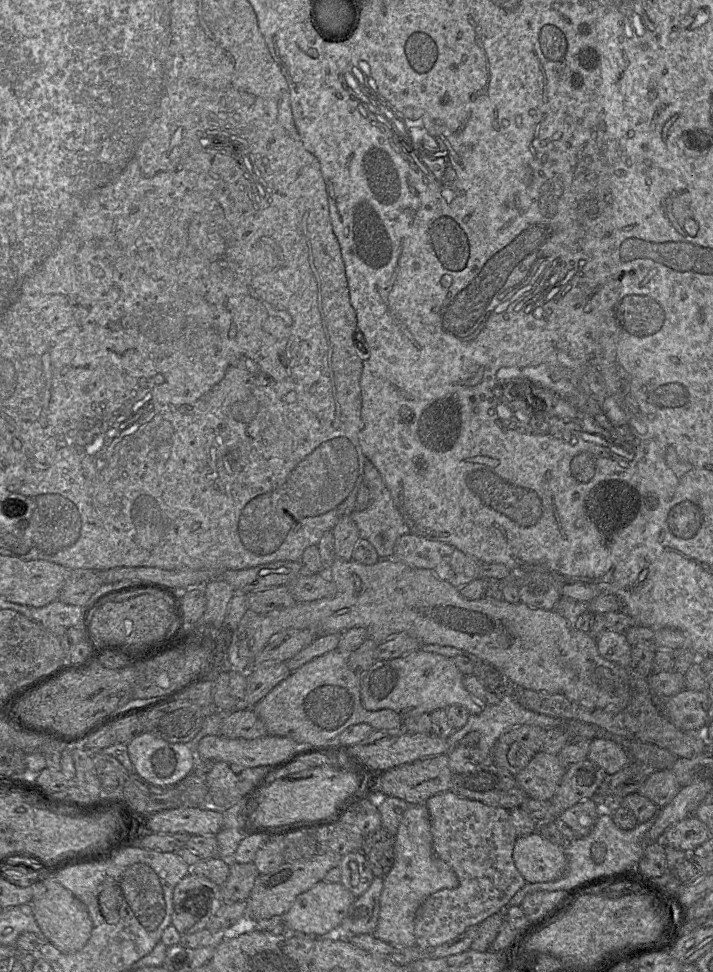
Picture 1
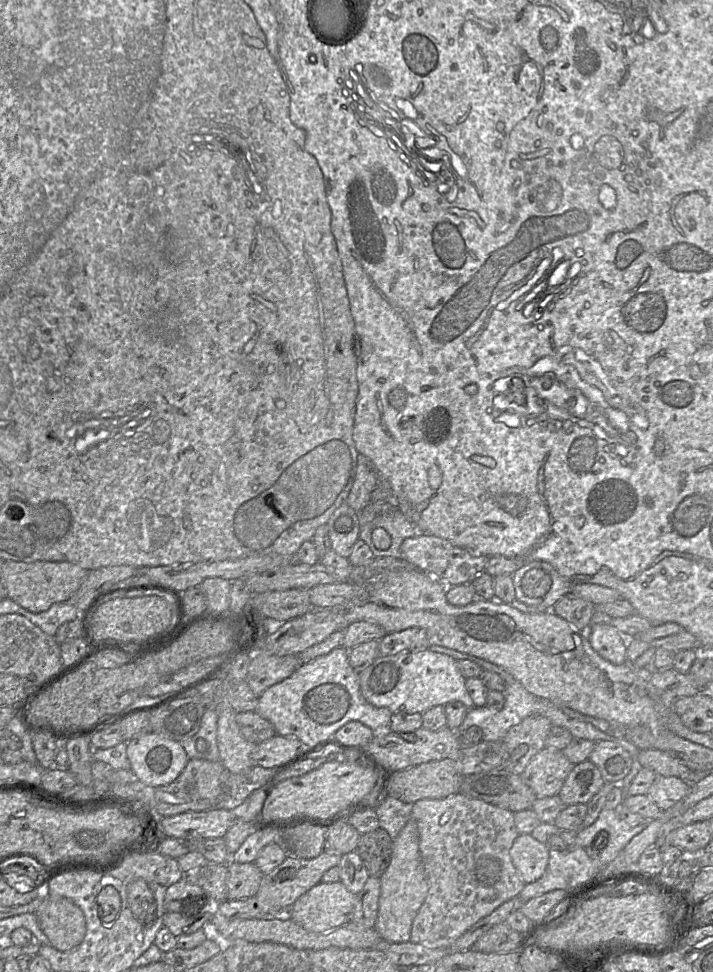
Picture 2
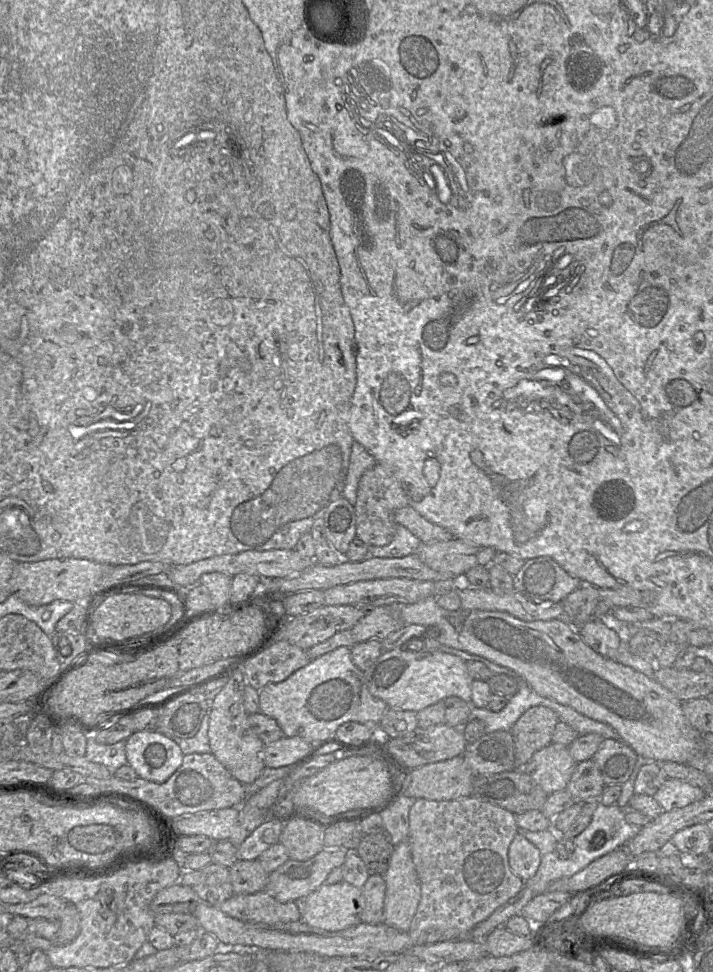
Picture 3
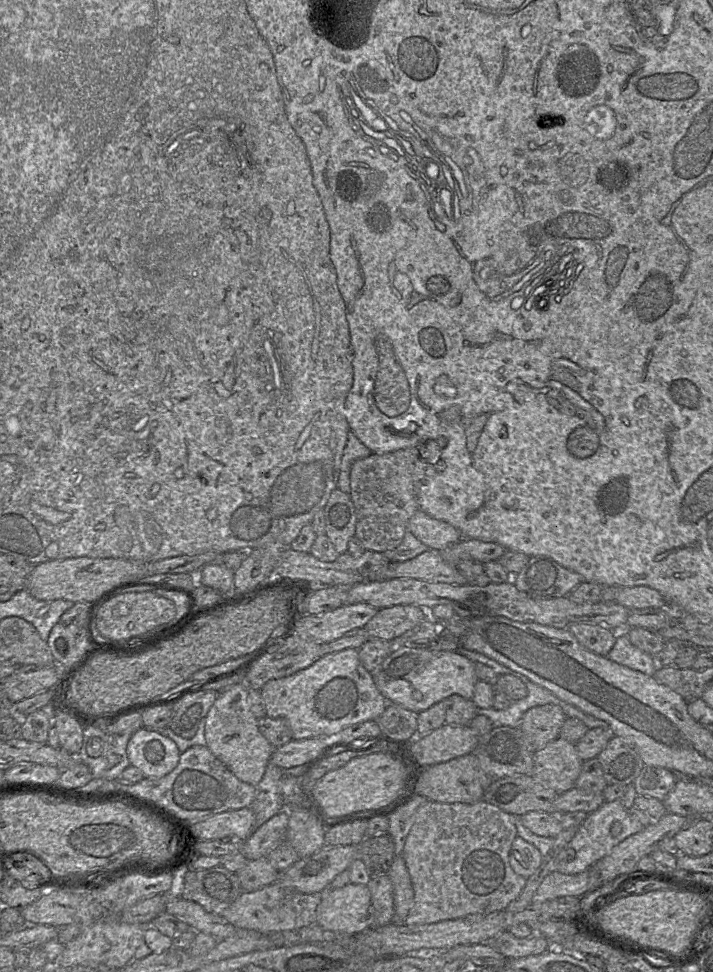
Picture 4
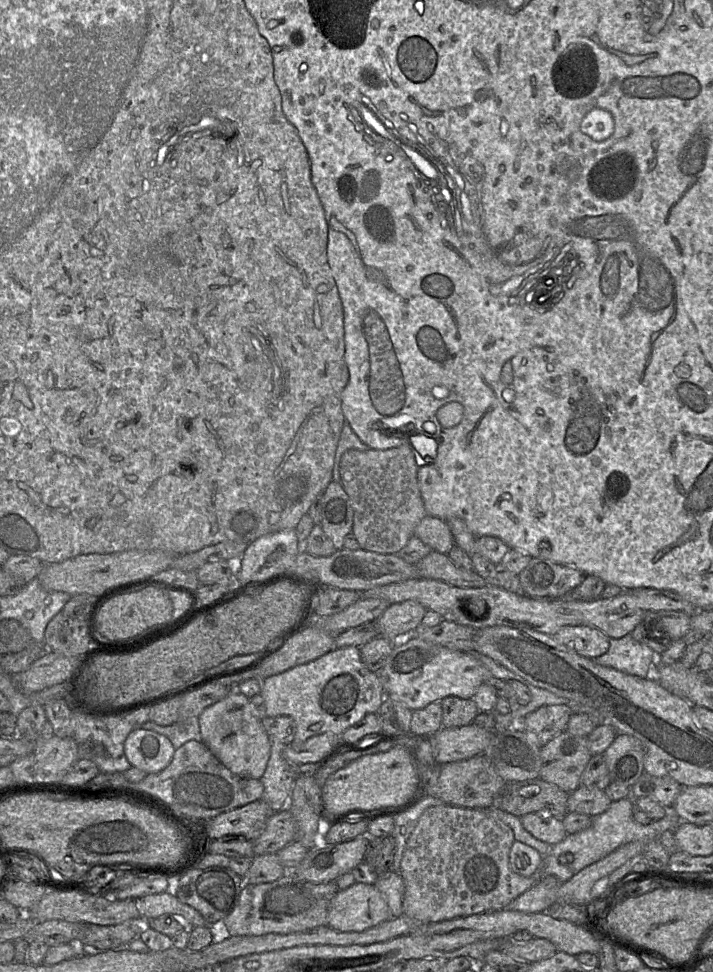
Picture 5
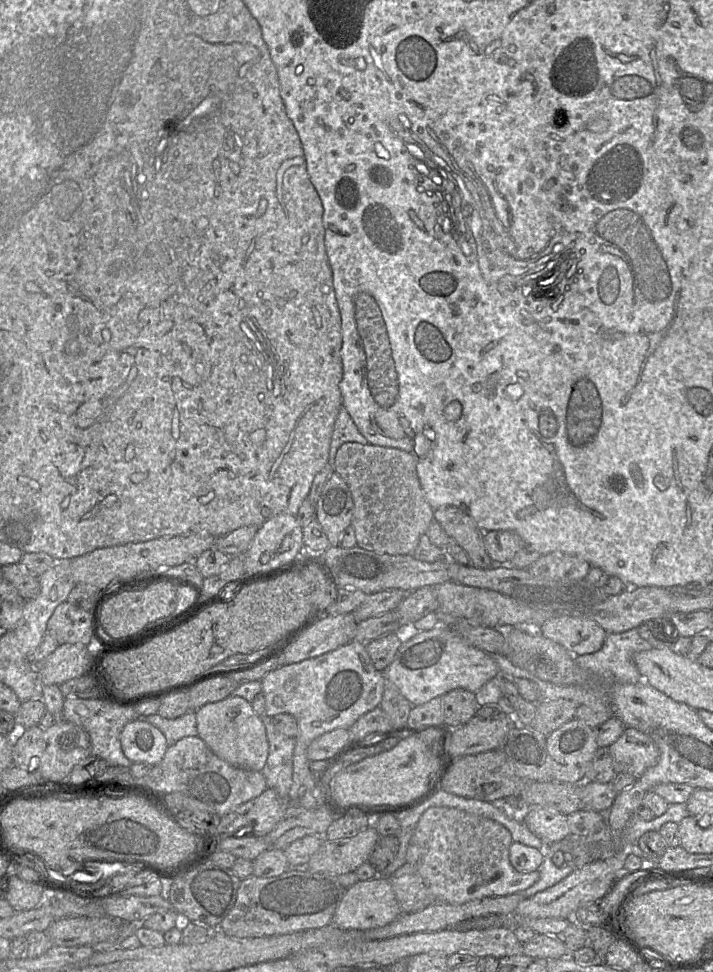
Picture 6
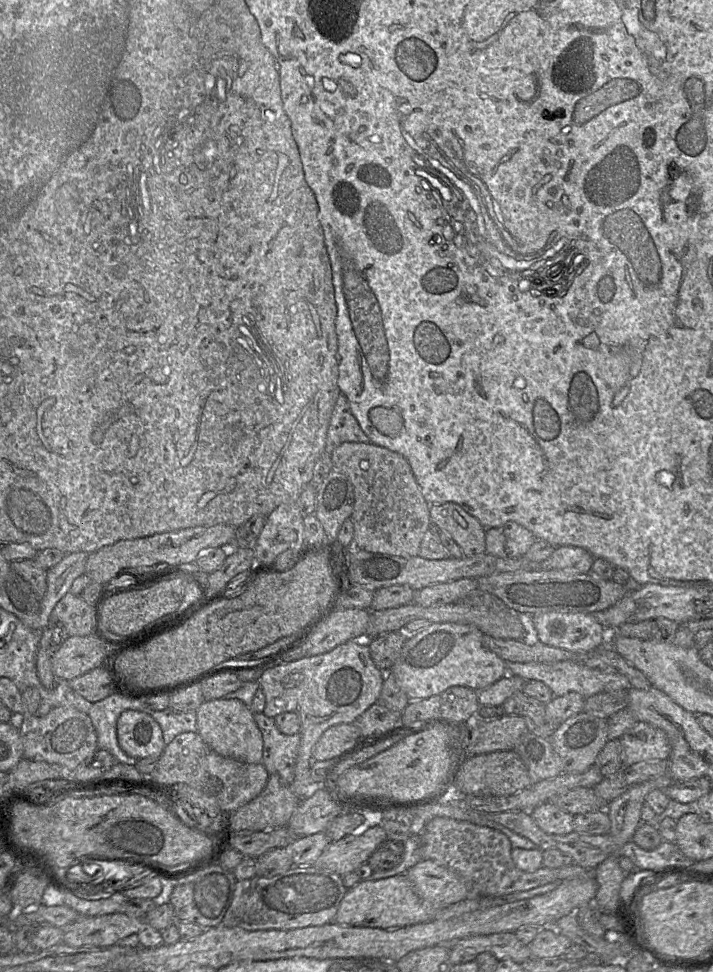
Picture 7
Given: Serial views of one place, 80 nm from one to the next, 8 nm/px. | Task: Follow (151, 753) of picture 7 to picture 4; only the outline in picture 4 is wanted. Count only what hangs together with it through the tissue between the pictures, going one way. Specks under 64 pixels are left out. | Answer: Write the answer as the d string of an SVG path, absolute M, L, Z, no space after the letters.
M148 728L134 732L127 743L130 765L142 771L147 778L160 778L170 773L179 763L180 754L172 739Z

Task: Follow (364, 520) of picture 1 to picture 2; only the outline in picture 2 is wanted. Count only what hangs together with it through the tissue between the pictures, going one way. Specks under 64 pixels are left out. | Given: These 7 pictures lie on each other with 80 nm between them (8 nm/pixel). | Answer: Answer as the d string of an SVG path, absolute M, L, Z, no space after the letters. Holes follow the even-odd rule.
M397 508L390 514L376 516L370 523L360 526L359 539L364 541L373 555L377 557L401 558L400 546L406 538L418 534L416 527L411 524L405 515ZM376 528L383 528L391 538L388 549L380 550L372 542L372 532Z

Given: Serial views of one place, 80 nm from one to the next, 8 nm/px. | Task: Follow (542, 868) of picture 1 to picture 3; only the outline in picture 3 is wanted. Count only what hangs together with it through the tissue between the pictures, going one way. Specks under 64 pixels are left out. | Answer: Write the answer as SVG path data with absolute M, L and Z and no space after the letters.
M517 834L508 850L512 872L525 883L537 872L542 860L539 849L522 834Z

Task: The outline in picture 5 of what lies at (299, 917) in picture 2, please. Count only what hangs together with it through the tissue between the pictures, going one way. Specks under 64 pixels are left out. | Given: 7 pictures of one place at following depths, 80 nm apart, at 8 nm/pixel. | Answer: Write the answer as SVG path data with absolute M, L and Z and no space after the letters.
M355 882L331 900L327 925L342 932L362 932L388 919L388 904L376 886Z

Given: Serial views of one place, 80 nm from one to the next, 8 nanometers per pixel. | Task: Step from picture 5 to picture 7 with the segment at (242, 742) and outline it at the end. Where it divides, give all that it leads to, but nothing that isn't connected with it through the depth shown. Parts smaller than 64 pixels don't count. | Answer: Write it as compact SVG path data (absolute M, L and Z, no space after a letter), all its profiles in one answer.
M239 699L205 700L196 710L197 731L218 754L245 763L262 763L263 737L251 710Z

